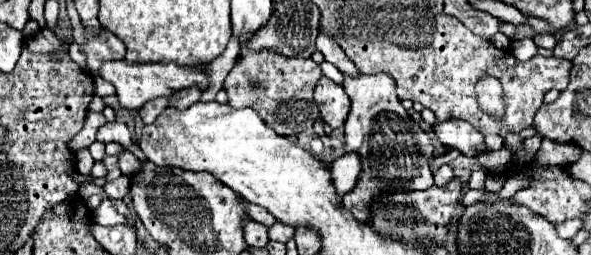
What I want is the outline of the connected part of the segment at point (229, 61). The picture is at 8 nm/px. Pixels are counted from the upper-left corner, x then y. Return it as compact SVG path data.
M232 38L226 46L226 50L220 54L218 60L210 62L208 64L208 76L210 76L210 88L202 94L202 102L210 102L216 98L218 90L222 90L222 84L224 84L224 78L228 76L228 72L234 68L236 60L238 60L238 54L240 54L240 44L236 38Z

